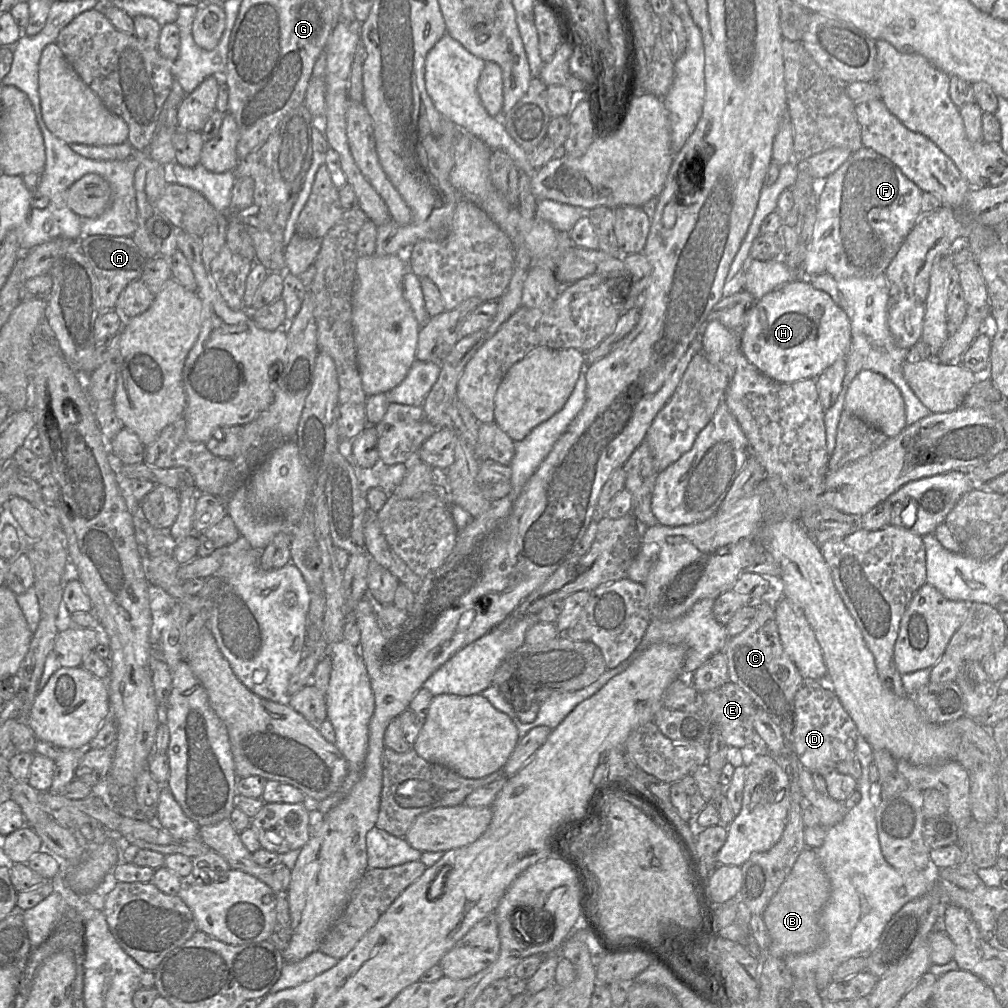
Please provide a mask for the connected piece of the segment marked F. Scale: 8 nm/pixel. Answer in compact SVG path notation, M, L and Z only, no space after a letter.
M862 146L824 182L812 242L802 265L806 278L827 273L836 278L874 278L884 274L922 211L922 190L887 157Z

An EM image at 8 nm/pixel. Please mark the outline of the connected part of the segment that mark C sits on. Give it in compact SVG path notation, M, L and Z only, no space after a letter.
M758 600L755 601L755 604L757 606L757 612L756 615L754 616L753 620L751 621L751 623L749 624L748 627L746 627L746 629L744 631L742 631L741 633L729 637L726 647L724 649L726 658L727 658L727 662L728 662L728 672L729 672L729 680L736 683L739 687L741 687L747 694L749 694L749 696L752 698L753 702L755 703L755 705L757 706L757 708L761 708L763 709L766 713L769 714L769 716L774 720L774 722L776 724L779 725L779 727L781 728L782 734L784 736L785 739L785 746L783 748L783 752L782 754L769 754L771 755L776 762L785 770L785 772L787 773L789 780L790 780L790 803L791 802L797 802L800 803L800 805L802 806L802 819L803 819L803 809L805 808L805 803L808 802L806 800L806 798L804 797L804 795L802 794L801 788L799 786L798 783L798 776L799 776L799 772L802 769L802 763L800 762L798 755L796 754L794 748L793 748L793 730L794 730L794 726L795 726L795 703L794 703L794 699L795 699L795 695L797 693L797 691L799 690L799 688L804 684L804 682L806 681L803 676L801 675L800 671L798 670L797 666L794 664L794 662L791 660L791 658L788 656L788 654L786 653L786 651L784 650L784 647L781 643L780 640L780 635L779 635L779 631L778 631L778 627L777 627L777 623L776 623L776 614L775 614L775 607L773 605L773 601L771 600Z

